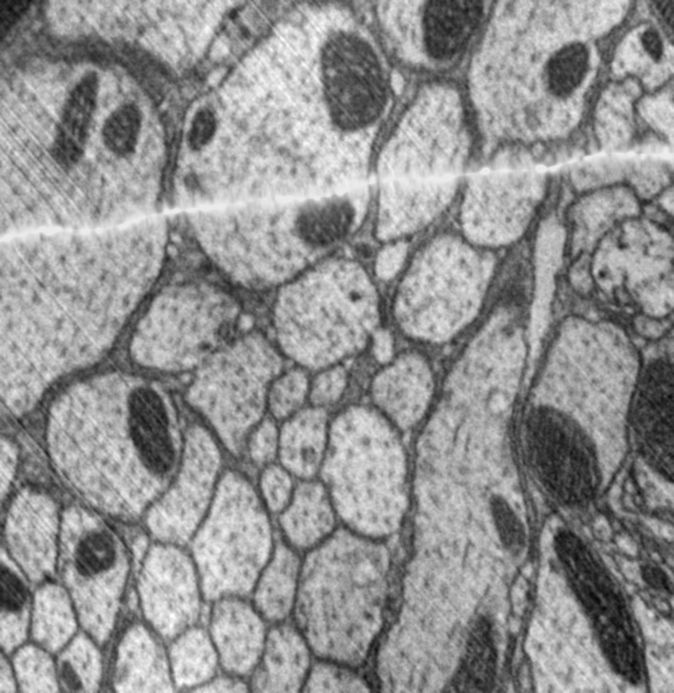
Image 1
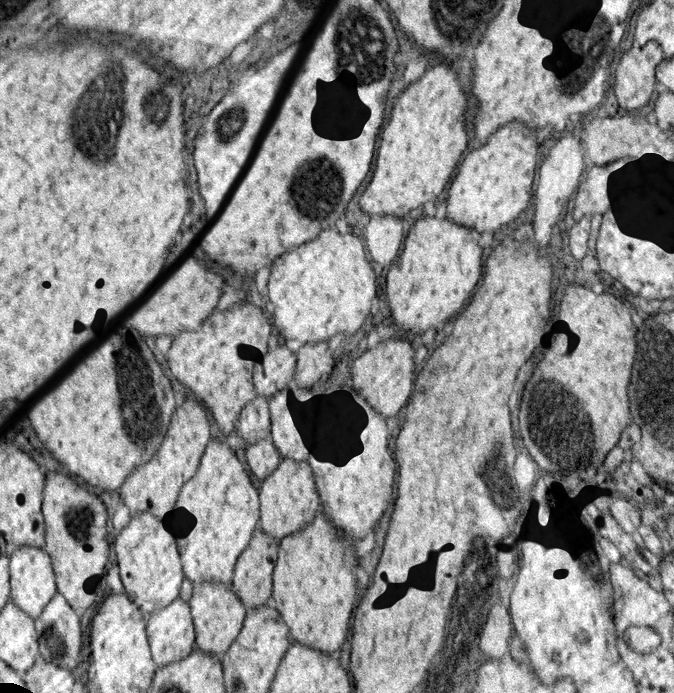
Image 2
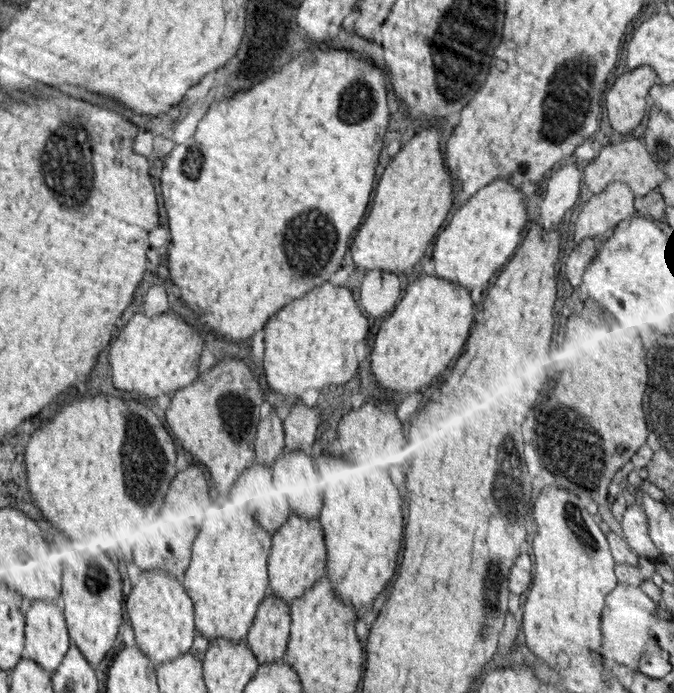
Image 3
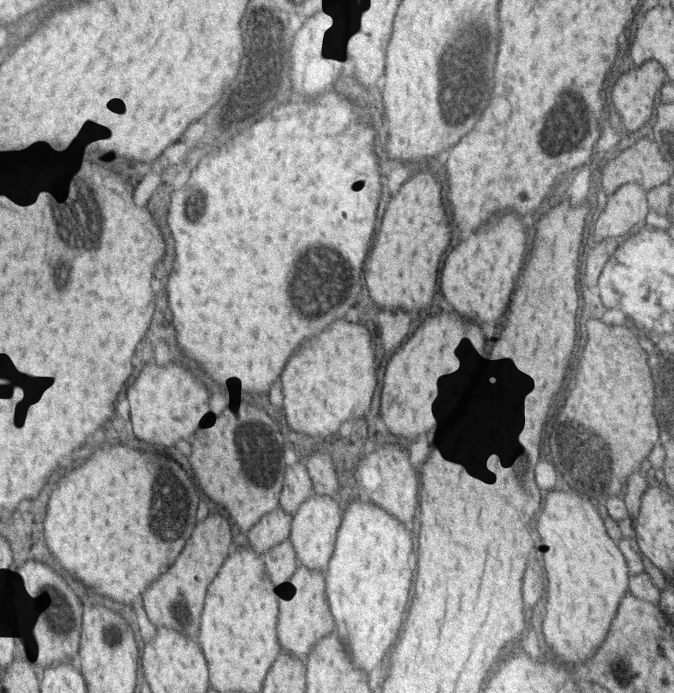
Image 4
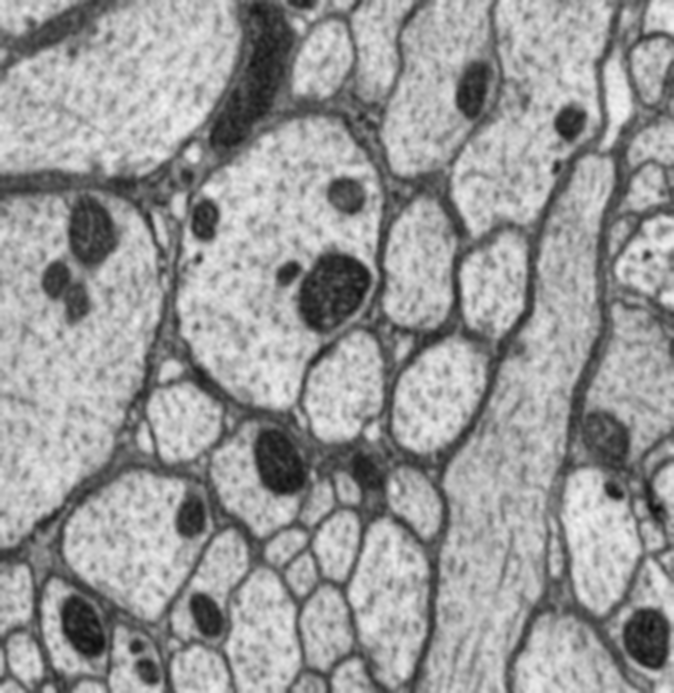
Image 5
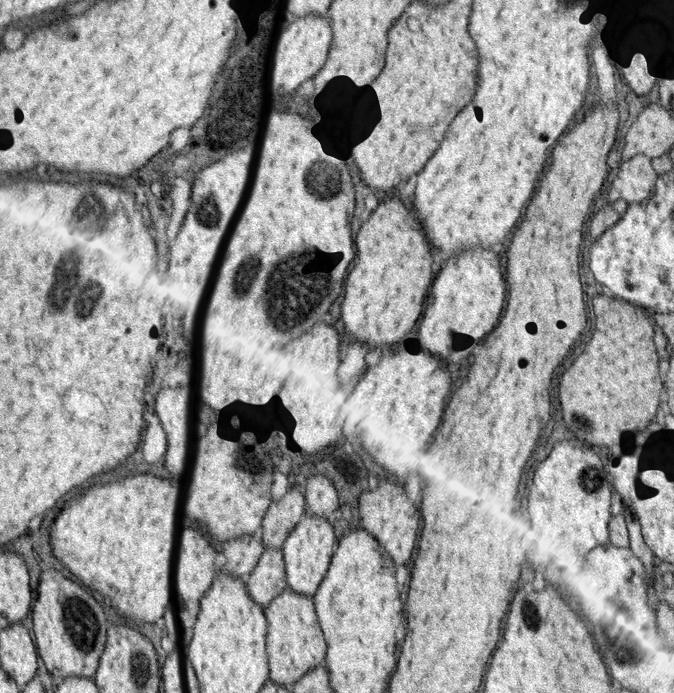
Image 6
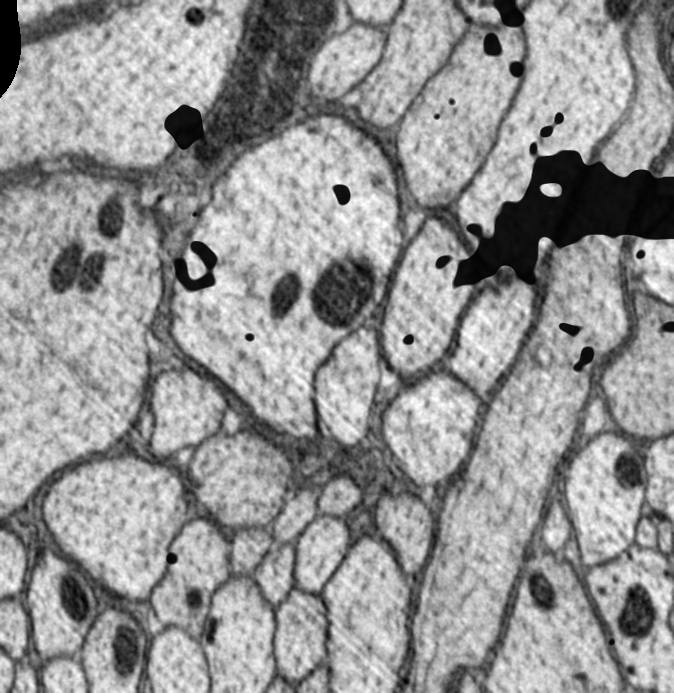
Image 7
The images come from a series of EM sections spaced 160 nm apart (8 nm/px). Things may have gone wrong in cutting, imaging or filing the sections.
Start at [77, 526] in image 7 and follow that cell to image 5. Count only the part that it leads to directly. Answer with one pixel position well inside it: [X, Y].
[138, 540]

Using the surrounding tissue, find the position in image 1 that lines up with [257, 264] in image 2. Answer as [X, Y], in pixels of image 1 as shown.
[262, 309]

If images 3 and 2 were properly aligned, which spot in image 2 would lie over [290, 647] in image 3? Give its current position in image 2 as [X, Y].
[278, 617]

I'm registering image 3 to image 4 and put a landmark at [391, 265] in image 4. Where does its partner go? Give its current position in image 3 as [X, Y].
[380, 249]

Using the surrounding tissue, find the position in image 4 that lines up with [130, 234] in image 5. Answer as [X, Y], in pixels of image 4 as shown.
[117, 238]

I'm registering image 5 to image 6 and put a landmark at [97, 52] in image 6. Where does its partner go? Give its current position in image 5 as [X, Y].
[95, 84]

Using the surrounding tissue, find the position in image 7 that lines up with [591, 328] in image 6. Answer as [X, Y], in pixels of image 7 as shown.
[627, 329]

